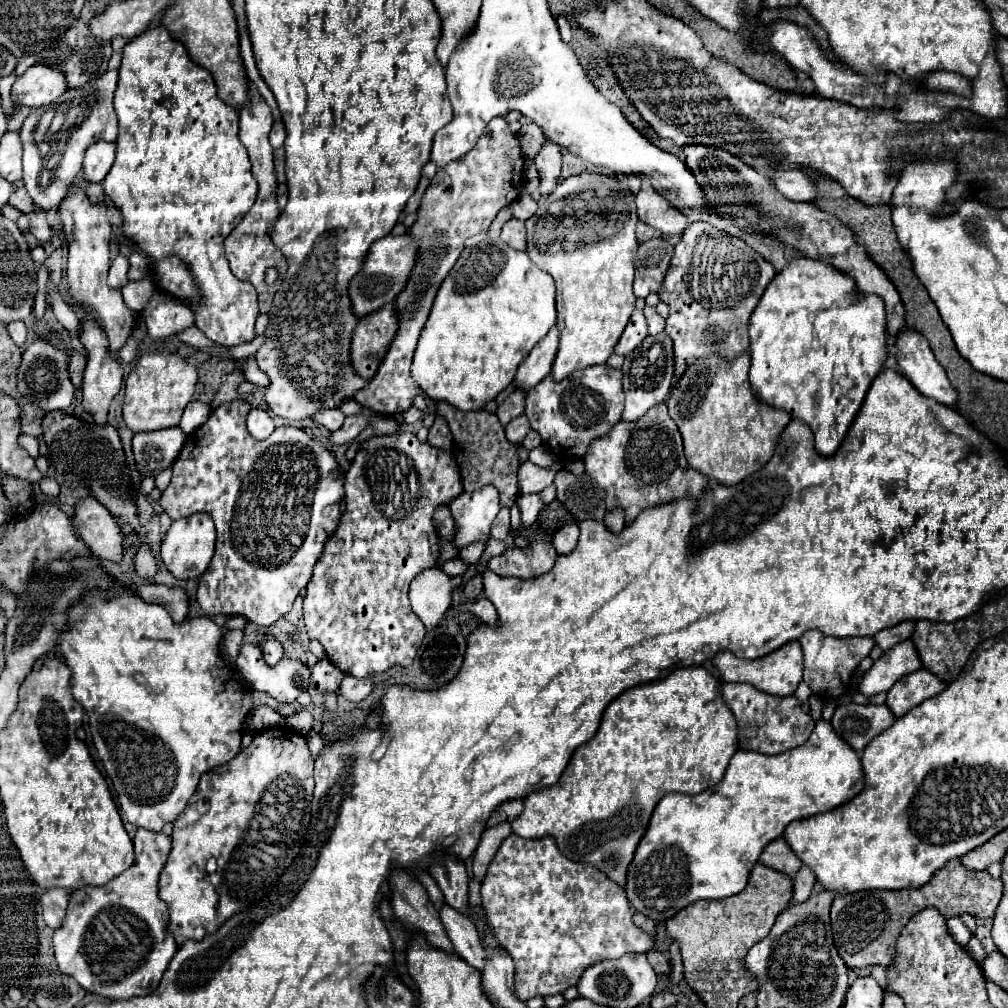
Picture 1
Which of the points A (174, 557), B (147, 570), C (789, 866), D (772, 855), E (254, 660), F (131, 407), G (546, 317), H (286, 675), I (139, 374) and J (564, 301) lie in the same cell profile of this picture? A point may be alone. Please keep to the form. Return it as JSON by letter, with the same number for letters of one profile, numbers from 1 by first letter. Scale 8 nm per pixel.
{"A":1,"B":2,"C":3,"D":3,"E":4,"F":5,"G":6,"H":4,"I":5,"J":7}

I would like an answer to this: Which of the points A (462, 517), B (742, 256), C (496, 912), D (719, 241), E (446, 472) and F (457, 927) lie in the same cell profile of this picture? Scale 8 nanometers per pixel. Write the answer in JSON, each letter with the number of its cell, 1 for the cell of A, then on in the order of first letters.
{"A":1,"B":2,"C":3,"D":2,"E":4,"F":5}

